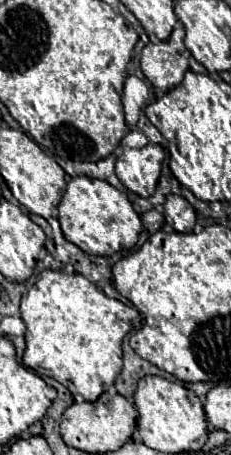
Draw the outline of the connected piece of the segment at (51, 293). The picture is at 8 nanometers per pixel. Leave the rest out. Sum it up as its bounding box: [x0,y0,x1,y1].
[21,269,141,401]

